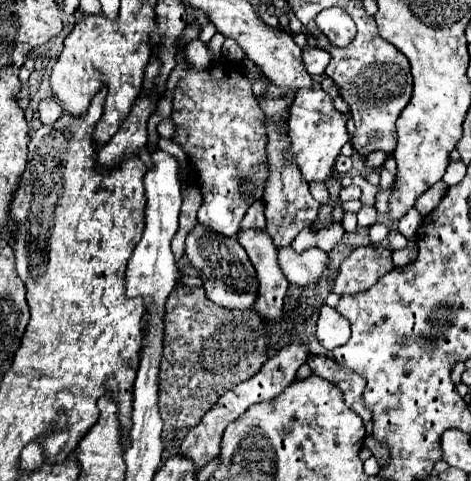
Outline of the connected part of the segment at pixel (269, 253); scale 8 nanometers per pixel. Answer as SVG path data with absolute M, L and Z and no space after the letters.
M243 229L237 233L237 241L247 251L259 279L259 297L253 309L261 319L283 319L283 299L289 281L277 263L273 239L269 239L267 231Z

